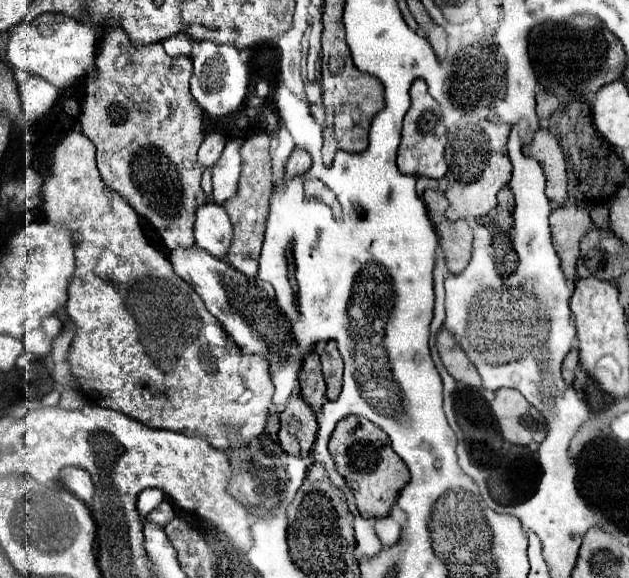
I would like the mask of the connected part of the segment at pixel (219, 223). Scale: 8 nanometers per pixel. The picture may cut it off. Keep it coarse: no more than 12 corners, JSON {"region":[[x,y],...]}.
{"region":[[223,205],[197,207],[195,241],[223,259],[233,229]]}

